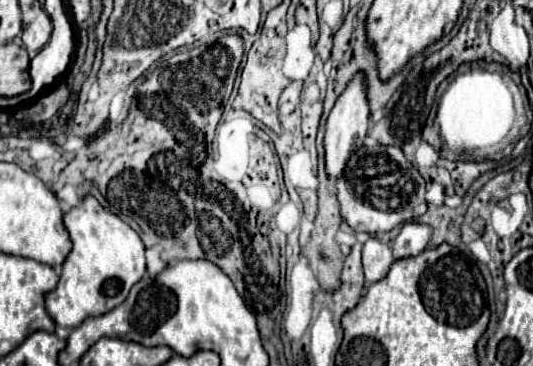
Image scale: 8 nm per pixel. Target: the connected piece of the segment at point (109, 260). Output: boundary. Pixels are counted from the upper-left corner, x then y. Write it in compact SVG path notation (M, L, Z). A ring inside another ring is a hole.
M87 196L79 208L63 216L71 236L73 250L63 262L63 274L53 292L47 294L47 312L55 324L77 328L85 318L101 316L119 306L129 290L145 276L145 246L139 234L119 216L107 212L93 196Z

